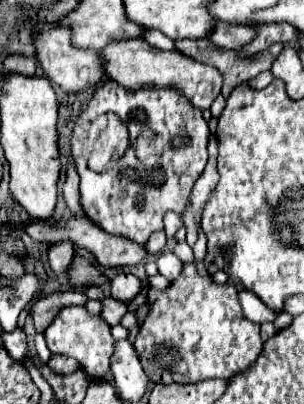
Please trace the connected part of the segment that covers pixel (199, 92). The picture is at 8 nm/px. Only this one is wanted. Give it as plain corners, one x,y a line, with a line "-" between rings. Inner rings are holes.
127,39
107,45
103,49
103,63
107,75
129,89
171,87
179,91
191,103
191,107
199,107
199,109
209,109
213,99
221,93
221,85
223,85
221,75
215,67
193,61
191,57
181,55
179,51
159,51
151,47
145,39

